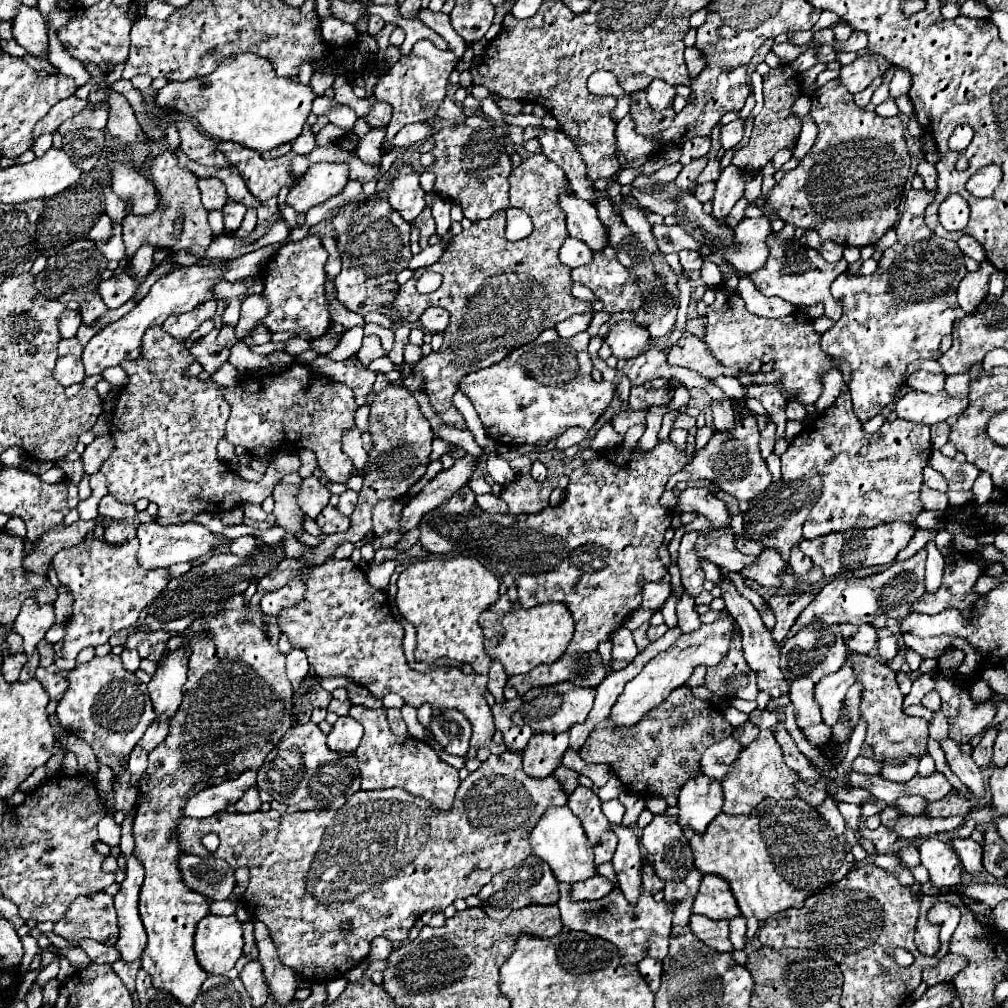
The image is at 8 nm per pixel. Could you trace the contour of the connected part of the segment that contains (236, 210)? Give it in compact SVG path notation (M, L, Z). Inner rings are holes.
M227 199L227 205L223 207L223 215L225 215L225 229L229 231L237 231L243 217L245 217L245 205L235 203L233 199Z

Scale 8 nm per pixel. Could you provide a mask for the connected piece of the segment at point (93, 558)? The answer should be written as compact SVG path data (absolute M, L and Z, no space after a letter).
M85 537L73 547L61 549L53 557L53 569L59 581L73 593L73 615L67 623L63 639L65 659L75 659L89 645L103 645L109 637L125 627L131 627L141 611L167 587L171 581L169 569L145 569L137 563L139 539L123 545L109 545L105 539Z

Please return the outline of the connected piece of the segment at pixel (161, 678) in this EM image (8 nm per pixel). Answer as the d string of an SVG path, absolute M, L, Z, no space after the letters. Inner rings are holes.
M175 649L161 663L157 663L157 671L151 677L149 695L157 715L175 715L181 703L181 687L187 679L187 661L191 657L191 649Z

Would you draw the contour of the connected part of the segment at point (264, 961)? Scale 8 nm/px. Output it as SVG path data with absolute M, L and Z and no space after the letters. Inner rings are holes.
M253 921L253 925L255 925L255 941L257 941L257 949L259 949L259 961L265 969L265 977L267 977L271 995L275 997L275 1001L279 1005L287 1005L297 991L295 973L279 961L277 949L273 945L273 939L271 939L265 923Z

